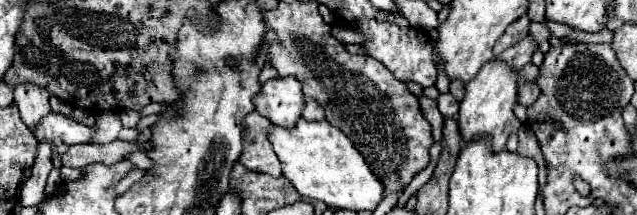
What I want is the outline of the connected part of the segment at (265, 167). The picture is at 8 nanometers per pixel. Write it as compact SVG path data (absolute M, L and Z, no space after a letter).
M251 112L245 118L245 126L247 126L247 134L243 140L243 154L239 158L241 164L245 164L245 168L253 170L253 172L265 172L271 174L275 178L281 178L281 162L277 158L277 154L271 148L271 142L267 138L271 122L263 116L259 116L257 112Z

